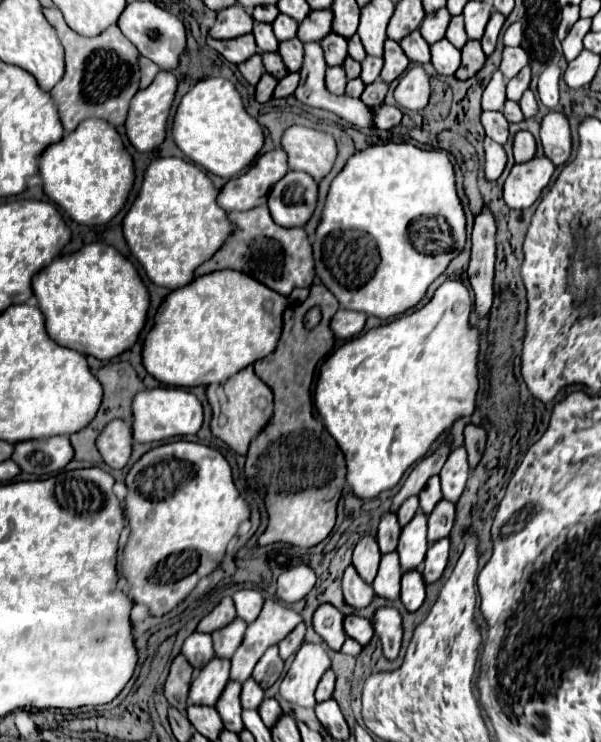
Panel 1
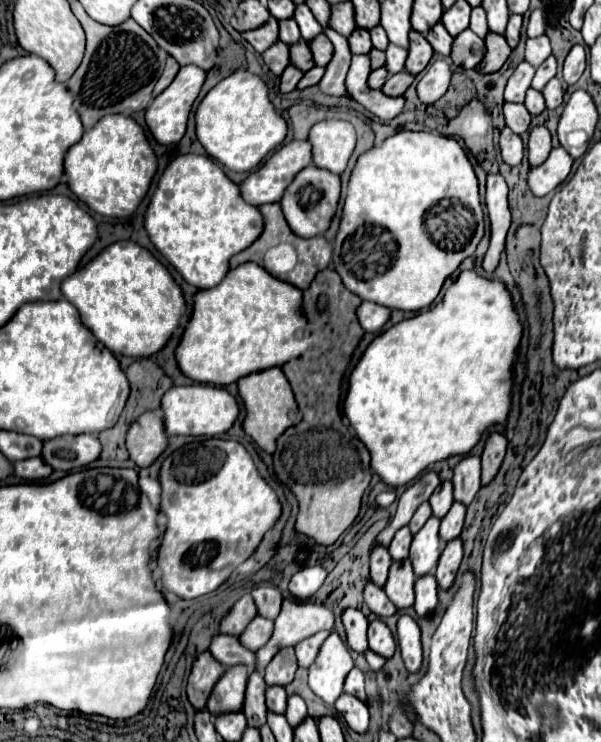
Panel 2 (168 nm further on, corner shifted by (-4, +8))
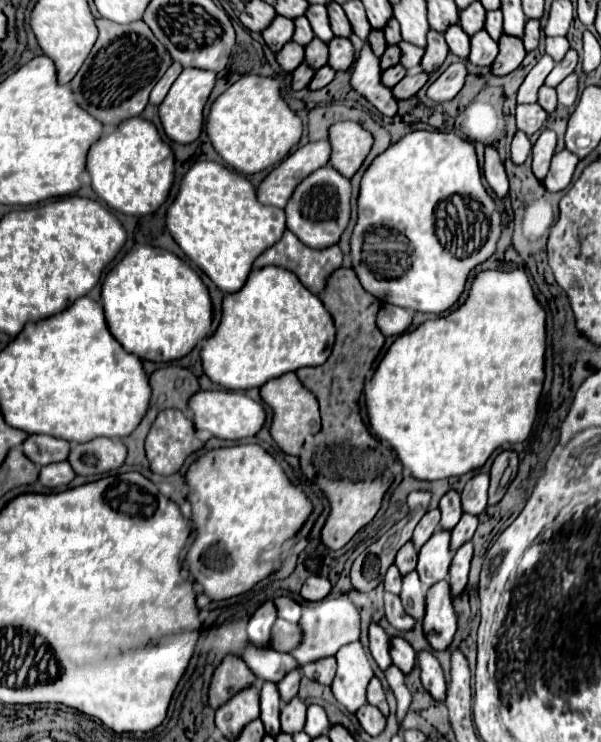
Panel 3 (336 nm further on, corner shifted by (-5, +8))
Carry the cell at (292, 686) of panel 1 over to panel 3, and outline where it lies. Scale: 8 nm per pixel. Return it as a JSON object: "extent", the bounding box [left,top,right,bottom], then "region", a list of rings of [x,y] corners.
{"extent":[330,642,374,712],"region":[[[350,642],[336,652],[336,676],[330,684],[334,698],[354,712],[354,708],[366,704],[366,686],[374,676],[368,652],[360,642]]]}

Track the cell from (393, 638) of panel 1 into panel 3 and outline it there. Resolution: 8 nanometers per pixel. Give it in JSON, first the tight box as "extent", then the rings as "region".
{"extent":[416,650,446,700],"region":[[[420,650],[420,652],[416,652],[416,664],[420,666],[422,686],[424,686],[436,700],[442,700],[442,696],[444,696],[444,692],[446,692],[446,680],[444,680],[444,674],[442,674],[442,668],[440,668],[438,660],[432,656],[432,652]]]}

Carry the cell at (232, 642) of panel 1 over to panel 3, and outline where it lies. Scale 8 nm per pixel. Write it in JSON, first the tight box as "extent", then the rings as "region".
{"extent":[268,618,300,652],"region":[[[276,618],[272,632],[270,632],[270,644],[268,646],[272,650],[278,650],[278,652],[288,652],[298,642],[298,636],[300,636],[298,624],[290,624],[282,618]]]}

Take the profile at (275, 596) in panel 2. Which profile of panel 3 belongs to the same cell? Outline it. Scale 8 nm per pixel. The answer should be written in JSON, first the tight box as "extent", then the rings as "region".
{"extent":[274,596,300,622],"region":[[[280,596],[280,598],[274,598],[274,604],[276,604],[280,618],[284,618],[288,622],[298,622],[298,616],[300,616],[300,604],[298,602],[294,602],[288,596]]]}

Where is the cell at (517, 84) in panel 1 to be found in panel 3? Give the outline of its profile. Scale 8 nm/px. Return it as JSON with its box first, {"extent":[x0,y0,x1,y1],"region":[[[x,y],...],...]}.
{"extent":[544,50,578,88],"region":[[[568,50],[566,56],[564,56],[560,62],[556,62],[556,66],[552,68],[552,72],[546,76],[544,84],[546,84],[546,86],[552,86],[552,88],[558,86],[568,74],[574,72],[576,64],[578,64],[578,54],[576,54],[574,50]]]}

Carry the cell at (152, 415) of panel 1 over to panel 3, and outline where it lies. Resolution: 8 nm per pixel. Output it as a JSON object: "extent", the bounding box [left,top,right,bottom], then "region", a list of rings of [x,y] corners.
{"extent":[188,390,266,440],"region":[[[200,390],[190,396],[188,408],[192,412],[192,422],[196,432],[210,432],[216,438],[224,440],[240,440],[254,436],[264,424],[266,412],[260,402],[254,402],[242,392],[226,392],[226,390]]]}

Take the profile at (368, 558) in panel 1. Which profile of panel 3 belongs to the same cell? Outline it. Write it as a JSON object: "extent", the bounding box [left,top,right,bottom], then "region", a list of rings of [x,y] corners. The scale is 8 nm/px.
{"extent":[384,564,402,594],"region":[[[392,564],[384,576],[384,590],[392,592],[392,594],[398,594],[400,592],[400,584],[402,584],[402,576],[396,568],[396,564]]]}

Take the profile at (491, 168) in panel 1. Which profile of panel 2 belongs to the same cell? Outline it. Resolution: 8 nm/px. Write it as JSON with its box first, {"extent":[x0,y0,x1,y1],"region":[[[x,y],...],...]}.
{"extent":[499,128,523,166],"region":[[[509,128],[501,130],[501,138],[499,138],[499,146],[501,146],[501,156],[509,166],[517,166],[523,160],[523,140],[519,134],[511,132]]]}

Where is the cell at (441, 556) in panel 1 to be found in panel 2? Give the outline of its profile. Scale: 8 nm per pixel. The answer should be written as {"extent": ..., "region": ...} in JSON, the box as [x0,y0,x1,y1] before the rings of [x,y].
{"extent":[435,538,463,590],"region":[[[455,538],[455,540],[447,542],[447,546],[439,558],[439,564],[437,564],[435,578],[437,578],[441,590],[449,590],[453,586],[461,560],[463,560],[463,542],[461,542],[461,538]]]}

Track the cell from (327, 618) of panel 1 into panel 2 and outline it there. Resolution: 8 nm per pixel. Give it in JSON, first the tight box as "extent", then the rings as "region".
{"extent":[343,608,369,654],"region":[[[349,608],[343,614],[343,624],[345,624],[345,630],[347,630],[347,642],[349,642],[349,646],[355,652],[365,654],[369,650],[369,644],[367,644],[369,620],[367,620],[367,616],[361,610]]]}

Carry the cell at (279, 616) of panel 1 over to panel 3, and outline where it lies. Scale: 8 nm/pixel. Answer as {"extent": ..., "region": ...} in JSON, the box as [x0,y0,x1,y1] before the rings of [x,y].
{"extent":[288,596,360,664],"region":[[[328,596],[328,598],[316,600],[316,604],[302,602],[302,616],[300,616],[298,624],[302,628],[302,638],[300,638],[298,646],[292,648],[288,654],[292,658],[296,658],[298,664],[306,664],[306,662],[312,662],[312,660],[320,660],[322,656],[334,656],[334,652],[338,652],[338,648],[342,644],[358,640],[358,636],[360,636],[360,610],[348,598],[330,598]]]}

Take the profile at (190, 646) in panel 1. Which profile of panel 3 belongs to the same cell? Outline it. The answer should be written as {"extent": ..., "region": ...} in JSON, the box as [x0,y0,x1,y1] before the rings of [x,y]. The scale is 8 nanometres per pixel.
{"extent":[240,646,298,684],"region":[[[248,646],[240,654],[240,658],[254,672],[258,684],[262,684],[266,680],[278,682],[282,678],[282,674],[286,674],[290,668],[298,666],[298,662],[294,658],[290,658],[288,654],[282,654],[282,652],[274,652],[272,648]]]}

